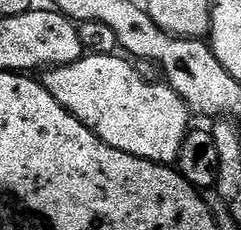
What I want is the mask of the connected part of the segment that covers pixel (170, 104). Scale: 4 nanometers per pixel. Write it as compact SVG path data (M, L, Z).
M85 54L72 64L45 70L42 82L58 105L82 121L106 145L146 161L175 164L190 130L186 101L167 82L146 81L127 58L120 58L124 57Z

